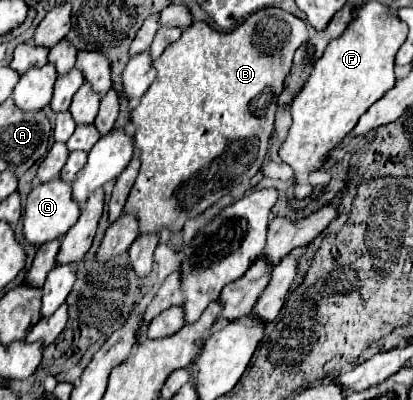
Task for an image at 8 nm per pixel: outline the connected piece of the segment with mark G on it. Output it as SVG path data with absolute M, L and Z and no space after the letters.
M59 178L45 182L45 184L39 184L27 196L25 218L23 218L23 236L33 246L39 246L39 244L45 244L51 240L59 240L77 222L79 214L81 214L81 210L77 208L77 204L71 198L71 186L69 184L61 182Z

